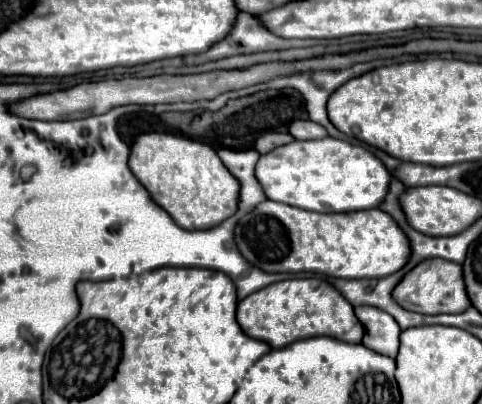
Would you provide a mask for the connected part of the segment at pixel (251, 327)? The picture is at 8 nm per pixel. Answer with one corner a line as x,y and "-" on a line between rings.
321,278
283,280
249,294
237,304
237,324
241,324
247,336
263,340
271,348
283,348
311,336
335,336
349,344
361,344
363,338
363,326
359,324
353,306

